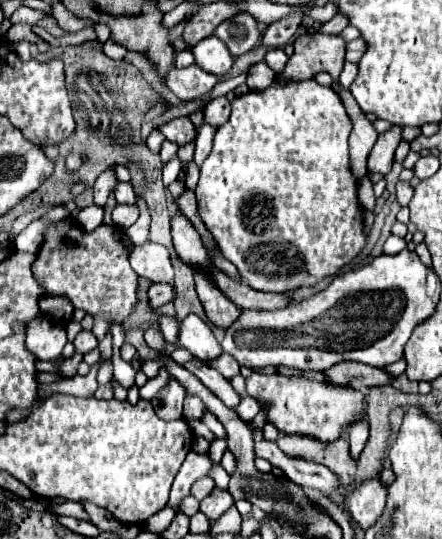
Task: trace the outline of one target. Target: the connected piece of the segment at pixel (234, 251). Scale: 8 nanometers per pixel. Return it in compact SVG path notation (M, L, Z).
M275 80L265 90L251 90L247 94L237 96L231 102L231 118L225 124L217 126L215 130L213 150L207 156L207 160L201 164L201 178L195 194L197 194L197 206L199 206L197 210L205 228L215 238L223 256L237 266L241 278L251 288L263 290L263 292L293 292L301 286L311 286L325 276L337 274L341 266L349 264L361 252L365 244L363 208L357 200L357 180L349 172L349 148L347 148L349 134L351 134L351 120L343 108L341 98L335 94L331 86L321 86L315 80L295 80L295 82Z

